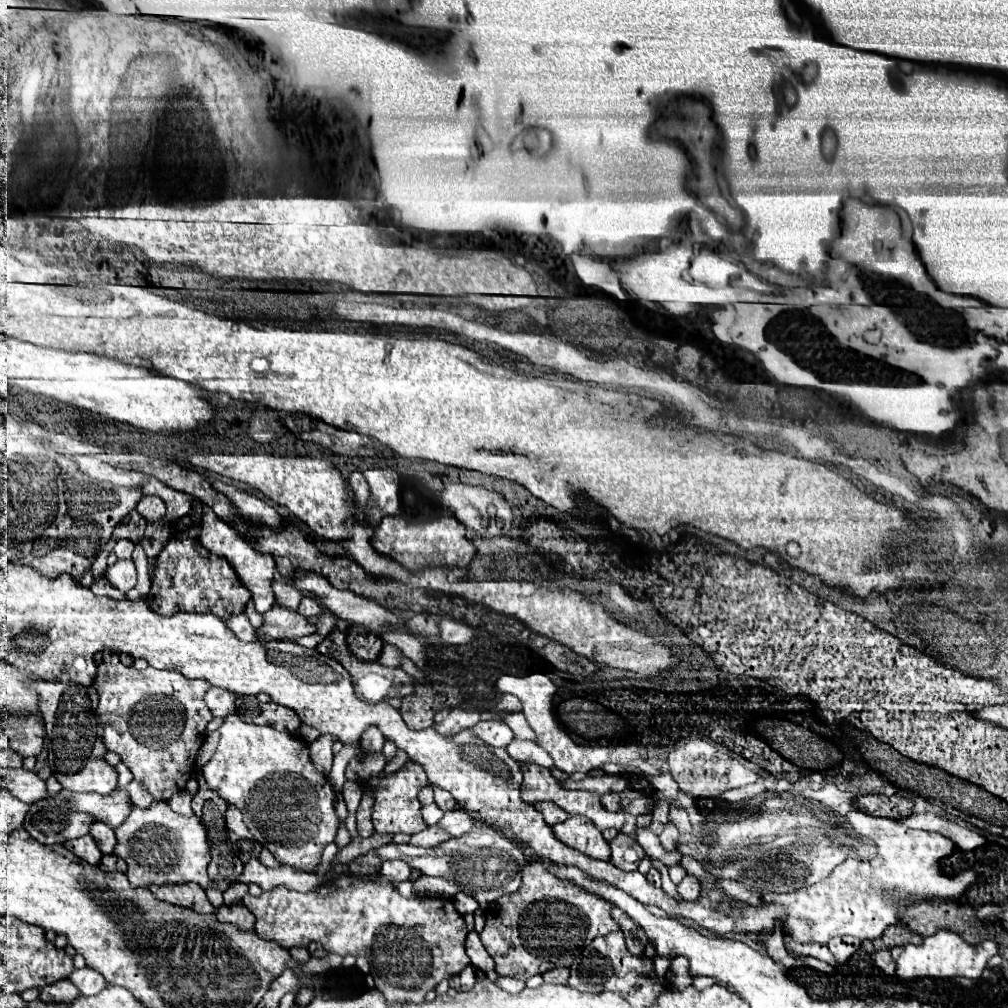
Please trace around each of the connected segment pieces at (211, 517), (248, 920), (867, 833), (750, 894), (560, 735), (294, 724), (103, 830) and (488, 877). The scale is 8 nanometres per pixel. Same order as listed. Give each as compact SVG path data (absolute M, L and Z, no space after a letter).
M204 506L204 514L202 514L200 544L210 552L222 554L230 562L230 566L236 570L240 582L252 592L252 600L256 604L258 614L264 614L266 610L270 610L276 604L276 598L274 598L274 592L272 592L272 580L274 580L274 568L276 568L274 558L270 554L256 552L230 524L216 518L216 514L212 514L212 510L208 506Z
M234 902L234 904L222 904L216 912L220 922L230 922L230 924L254 924L256 918L250 910L244 910L242 902Z
M850 812L844 816L844 822L864 838L876 842L878 854L874 860L846 860L826 880L814 886L790 894L764 896L766 902L786 906L786 926L798 942L826 944L830 938L846 934L860 940L880 938L886 926L898 924L898 904L924 898L960 898L980 878L974 870L962 870L954 876L942 872L940 862L956 848L942 834L912 830L890 818L874 818L864 812Z
M718 880L717 886L724 890L724 893L740 902L746 902L751 906L760 906L762 901L758 892L753 891L749 886L742 882L736 882L734 880Z
M540 672L528 674L528 676L504 674L498 678L496 686L498 686L498 690L504 690L506 694L514 694L522 700L522 704L524 704L522 712L524 712L528 724L532 726L532 730L538 734L538 744L554 758L556 768L564 770L566 774L572 774L574 770L594 770L594 768L600 768L604 762L630 764L640 758L636 746L632 746L632 744L616 744L616 746L580 746L580 744L576 744L570 738L570 734L560 726L560 722L554 718L552 698L556 694L556 686L550 682L550 678L546 674L540 674Z
M262 704L262 714L266 718L266 724L274 726L274 728L284 728L288 732L296 732L300 728L300 724L302 724L298 714L294 714L294 710L290 710L290 708L280 706L280 716L276 716L274 706L276 704Z
M96 822L96 824L90 828L90 834L92 834L92 838L96 840L98 850L100 850L102 854L112 854L112 852L114 852L116 836L114 836L114 830L112 830L110 826L106 826L104 822Z
M484 824L474 826L460 840L450 838L448 842L442 842L436 848L418 848L410 844L391 842L378 848L376 852L382 858L382 862L399 859L398 854L402 854L402 860L410 864L414 870L420 870L426 876L440 876L458 882L466 894L472 894L480 902L480 908L486 908L488 904L492 904L508 892L516 892L522 882L522 866L526 866L526 856L522 848Z

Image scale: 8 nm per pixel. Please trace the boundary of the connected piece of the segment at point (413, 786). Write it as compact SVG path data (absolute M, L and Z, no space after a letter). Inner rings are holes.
M408 762L404 768L400 768L394 774L376 774L364 780L364 788L372 788L374 806L372 806L372 822L376 832L404 832L404 834L416 834L424 830L428 824L424 822L420 814L420 800L418 792L428 784L428 778L422 770L422 766L416 766L414 762Z

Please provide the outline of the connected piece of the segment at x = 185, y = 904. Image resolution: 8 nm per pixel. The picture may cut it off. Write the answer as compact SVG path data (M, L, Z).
M172 884L172 886L150 886L152 894L158 900L164 900L168 904L174 906L182 906L182 908L190 908L194 912L200 914L212 914L214 906L208 900L204 888L200 888L198 884Z

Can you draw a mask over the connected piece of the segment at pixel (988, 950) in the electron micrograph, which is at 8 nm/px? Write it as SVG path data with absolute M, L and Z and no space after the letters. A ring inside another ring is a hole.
M938 930L936 934L922 940L920 946L906 944L904 952L898 958L896 974L904 980L912 978L954 978L954 976L966 976L966 978L980 978L982 970L986 968L986 962L998 954L998 946L992 940L980 942L976 946L968 944L962 936L950 932L950 930Z

